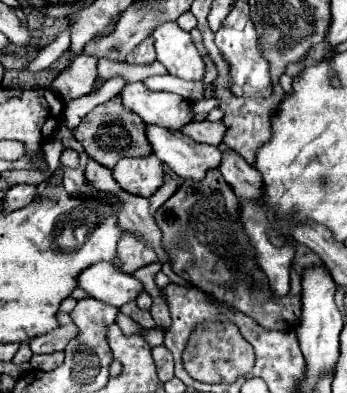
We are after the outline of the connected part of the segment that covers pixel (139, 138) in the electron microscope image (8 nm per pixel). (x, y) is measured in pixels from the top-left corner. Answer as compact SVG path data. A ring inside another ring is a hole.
M114 96L108 102L96 106L92 112L88 112L72 134L84 146L84 152L106 168L114 168L118 158L148 156L152 152L152 146L146 138L146 122L128 108L124 108L120 96Z

